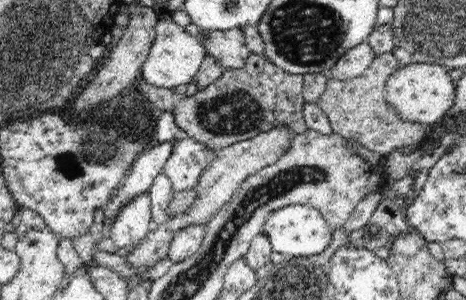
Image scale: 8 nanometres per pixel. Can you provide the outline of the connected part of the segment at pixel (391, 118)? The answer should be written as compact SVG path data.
M386 52L368 66L368 69L350 80L333 80L328 78L326 91L317 104L328 117L334 133L345 139L352 138L364 147L381 156L386 156L397 148L417 145L419 148L428 142L428 127L420 122L402 121L394 107L388 105L385 95L386 82L390 74L401 68L393 52Z

